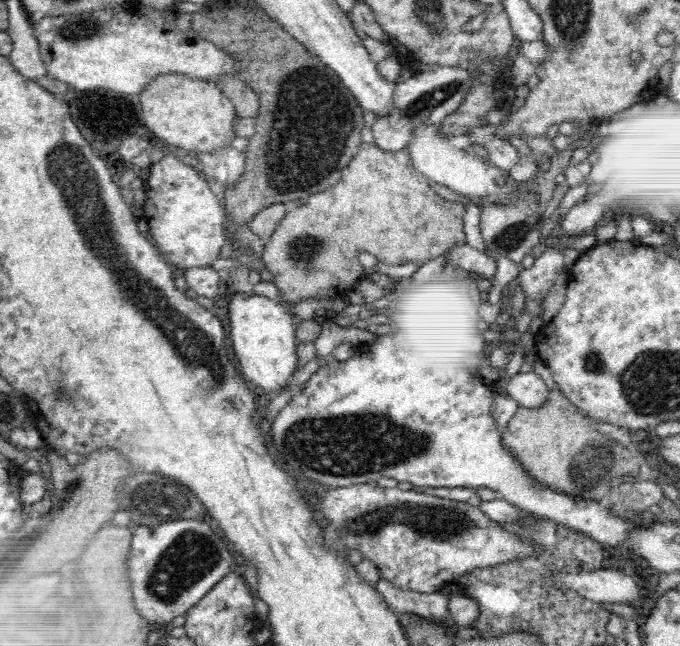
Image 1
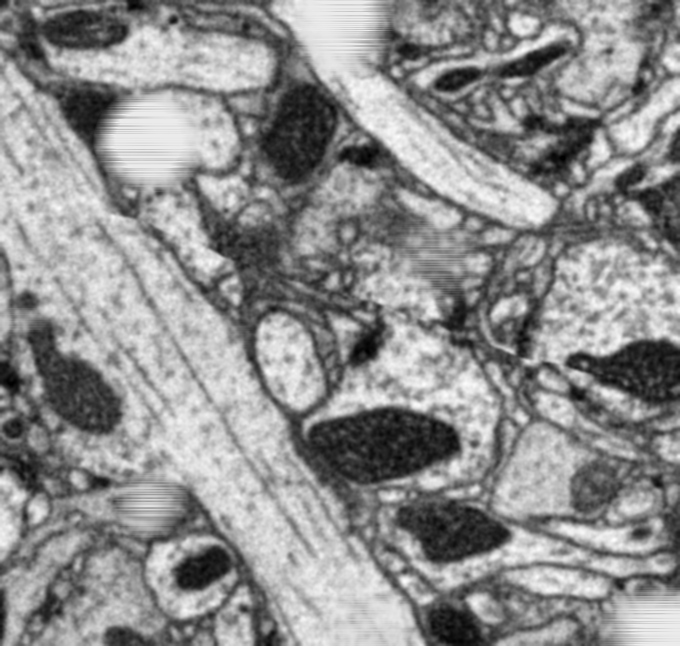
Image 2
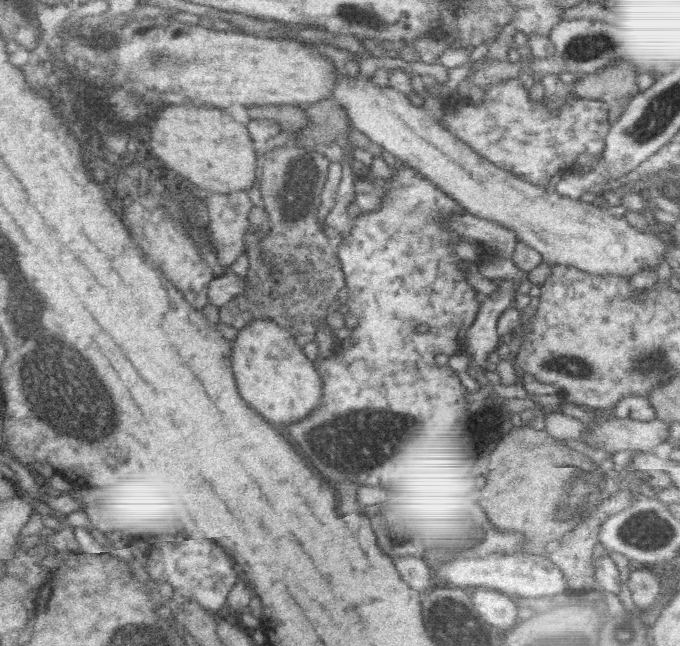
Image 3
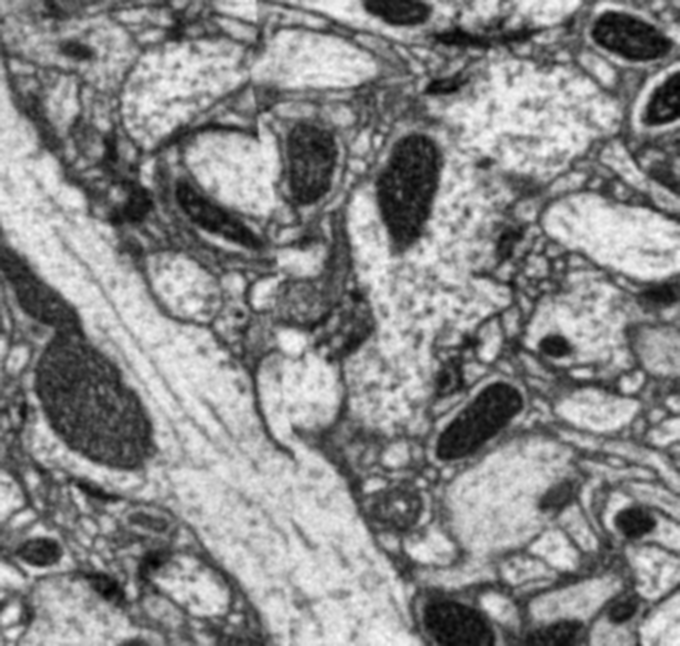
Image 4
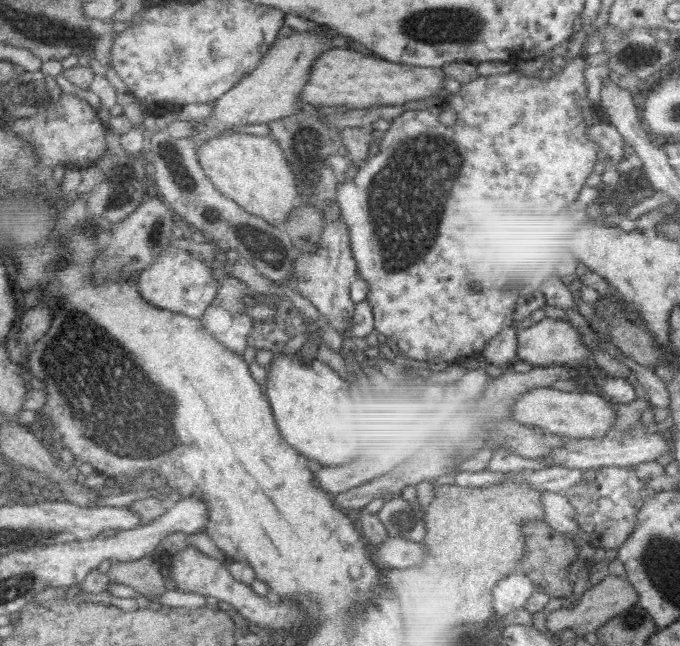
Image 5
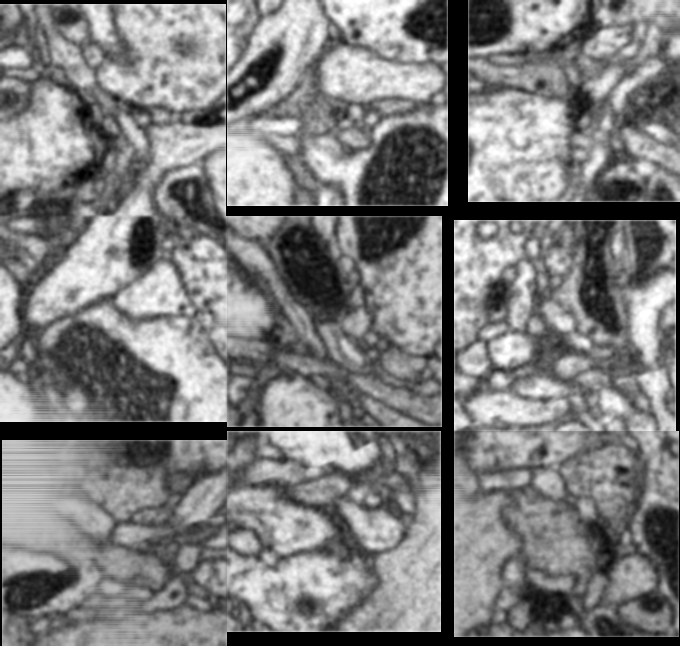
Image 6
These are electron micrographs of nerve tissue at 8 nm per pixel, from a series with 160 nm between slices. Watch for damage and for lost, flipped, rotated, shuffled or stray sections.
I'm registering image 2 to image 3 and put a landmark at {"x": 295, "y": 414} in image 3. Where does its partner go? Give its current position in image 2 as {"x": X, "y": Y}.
{"x": 319, "y": 417}

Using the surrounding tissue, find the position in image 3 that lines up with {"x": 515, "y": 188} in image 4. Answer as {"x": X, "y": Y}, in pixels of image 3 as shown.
{"x": 505, "y": 202}

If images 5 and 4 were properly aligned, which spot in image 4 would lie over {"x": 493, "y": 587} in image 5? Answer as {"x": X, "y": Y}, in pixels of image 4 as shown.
{"x": 492, "y": 574}

